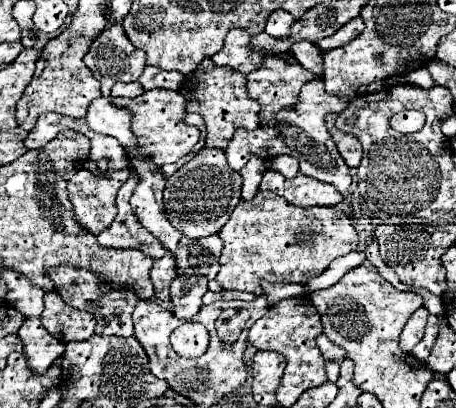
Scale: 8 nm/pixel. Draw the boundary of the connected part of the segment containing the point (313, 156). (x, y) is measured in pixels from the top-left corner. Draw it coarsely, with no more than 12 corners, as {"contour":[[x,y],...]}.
{"contour":[[320,79],[272,127],[238,131],[226,151],[240,171],[250,153],[292,155],[300,173],[346,195],[350,169],[326,129],[346,101]]}

